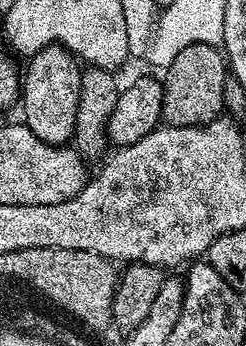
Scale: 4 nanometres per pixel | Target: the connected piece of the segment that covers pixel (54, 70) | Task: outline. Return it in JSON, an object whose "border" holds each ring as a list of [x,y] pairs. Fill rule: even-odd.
{"border":[[[55,45],[45,47],[29,56],[27,67],[20,79],[20,108],[24,126],[32,129],[40,141],[51,143],[53,147],[69,144],[74,137],[76,125],[76,105],[80,105],[80,81],[83,68],[79,60],[65,47]]]}

